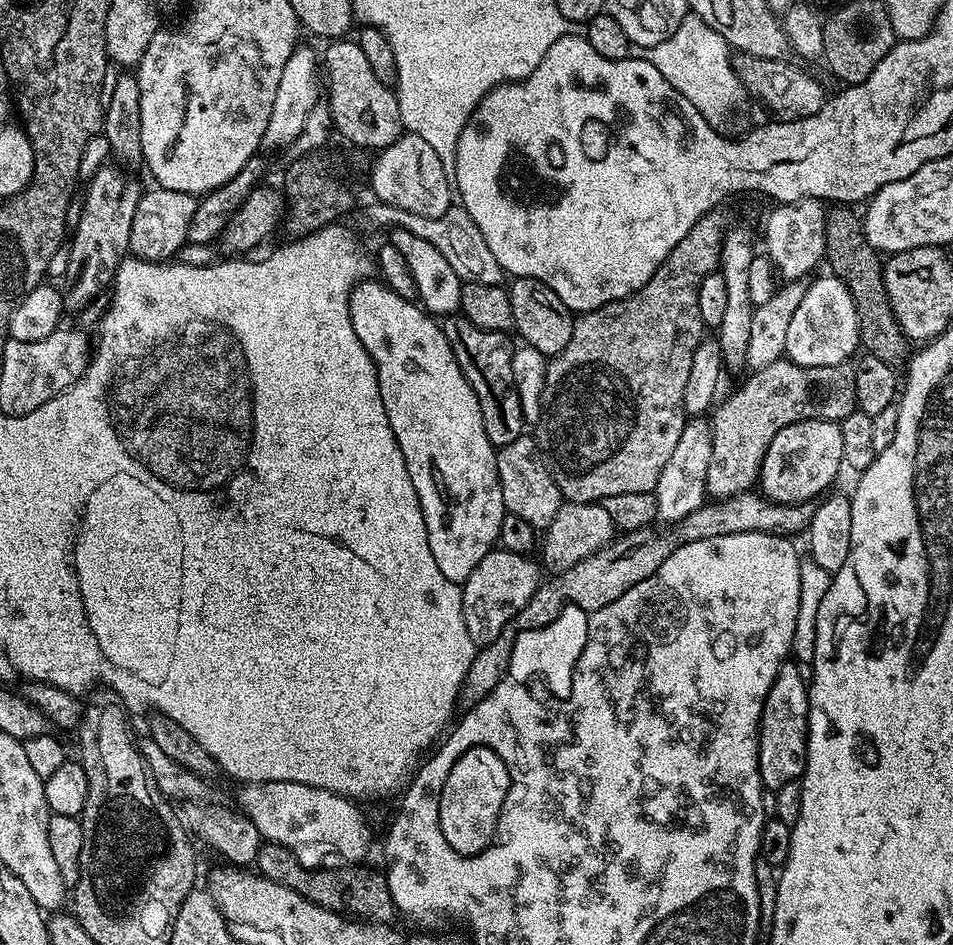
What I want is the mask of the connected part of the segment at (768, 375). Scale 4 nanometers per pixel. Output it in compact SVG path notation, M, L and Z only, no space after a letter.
M781 358L770 362L770 366L749 371L741 388L736 388L728 397L721 399L711 409L710 427L712 429L712 449L710 450L710 468L706 470L705 489L709 497L725 500L739 492L747 492L760 479L762 458L774 442L774 434L791 424L803 420L835 420L841 422L852 412L857 411L854 394L854 378L847 367L818 366L807 368L798 366L794 361Z

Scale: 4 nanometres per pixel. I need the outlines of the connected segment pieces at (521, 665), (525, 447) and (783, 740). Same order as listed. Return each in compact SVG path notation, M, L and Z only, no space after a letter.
M568 604L553 622L534 630L517 632L511 648L508 663L509 679L520 683L540 678L557 701L565 700L573 692L573 675L576 673L578 658L585 649L589 634L589 613L581 607Z
M528 434L514 438L514 442L497 451L496 465L505 513L517 515L535 530L548 528L554 514L558 514L562 497L535 439Z
M785 662L778 670L766 702L762 706L758 738L758 770L765 789L775 790L797 783L803 777L808 761L808 684L801 665Z

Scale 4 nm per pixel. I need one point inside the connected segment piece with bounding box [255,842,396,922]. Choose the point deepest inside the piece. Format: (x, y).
(367, 893)

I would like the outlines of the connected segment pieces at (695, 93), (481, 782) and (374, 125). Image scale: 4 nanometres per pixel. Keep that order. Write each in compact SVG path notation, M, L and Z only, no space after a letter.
M685 16L678 30L674 30L666 42L658 42L658 46L653 48L636 48L634 56L655 66L662 78L666 78L666 82L670 82L670 86L674 86L674 90L678 90L678 94L682 94L682 98L686 98L686 102L690 102L690 106L694 106L694 110L698 110L698 114L714 126L720 126L739 106L740 99L745 99L744 85L732 69L728 43L722 34L710 30L710 26L706 26L706 22L697 16Z
M472 747L458 758L439 798L439 826L453 850L463 856L476 856L489 847L509 786L509 770L496 751Z
M341 38L329 43L322 52L322 76L326 81L326 107L331 116L331 127L341 132L352 144L360 148L379 150L390 146L402 135L400 128L400 100L391 91L389 85L382 82L382 78L374 75L366 54L362 54L359 43L352 38Z

